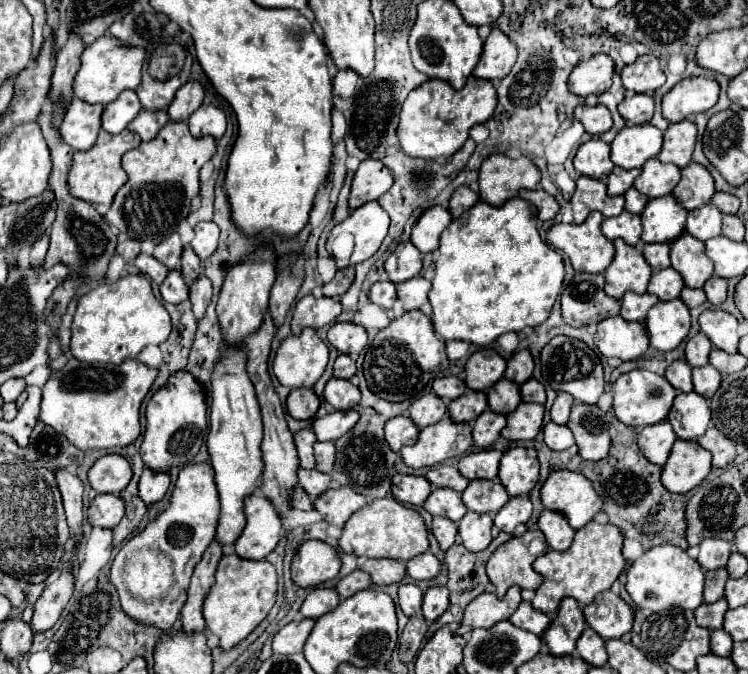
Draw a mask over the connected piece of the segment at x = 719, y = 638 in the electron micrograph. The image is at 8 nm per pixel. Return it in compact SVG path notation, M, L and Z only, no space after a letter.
M714 630L710 636L710 650L716 656L730 656L732 652L732 638L724 630Z

